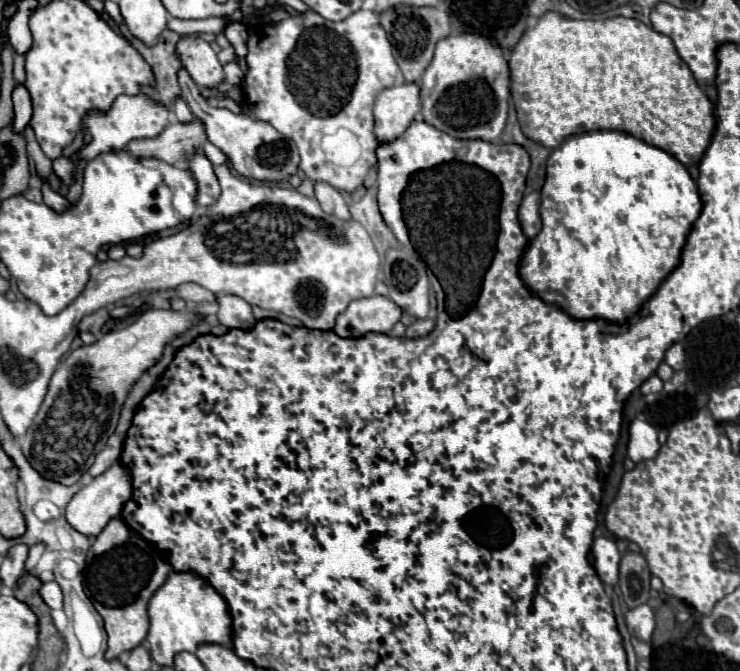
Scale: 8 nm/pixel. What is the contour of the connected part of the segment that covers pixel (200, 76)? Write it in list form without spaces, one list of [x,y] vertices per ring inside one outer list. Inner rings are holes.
[[[182,36],[176,44],[182,68],[200,88],[216,88],[222,84],[222,64],[212,46],[200,36]]]

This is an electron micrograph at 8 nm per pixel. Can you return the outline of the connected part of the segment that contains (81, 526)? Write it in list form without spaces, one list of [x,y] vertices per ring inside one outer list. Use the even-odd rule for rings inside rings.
[[[116,462],[106,472],[102,472],[96,478],[92,478],[92,482],[88,486],[80,488],[74,494],[74,498],[70,500],[70,504],[66,508],[66,518],[78,532],[82,532],[86,536],[98,536],[102,532],[102,528],[114,516],[120,516],[120,512],[122,512],[124,504],[130,500],[130,496],[132,496],[130,470],[126,466],[122,466],[122,462]]]

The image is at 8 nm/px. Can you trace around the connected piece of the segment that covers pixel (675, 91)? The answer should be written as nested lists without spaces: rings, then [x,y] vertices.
[[[544,14],[512,48],[510,54],[512,100],[526,138],[558,148],[564,138],[590,130],[620,130],[652,144],[686,168],[698,166],[716,128],[714,106],[698,86],[686,62],[678,56],[674,42],[634,18],[568,20],[560,14]]]

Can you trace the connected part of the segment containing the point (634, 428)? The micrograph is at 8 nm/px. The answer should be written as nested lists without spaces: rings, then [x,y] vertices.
[[[634,420],[630,424],[630,442],[627,445],[627,457],[632,462],[642,462],[650,460],[658,454],[660,442],[658,442],[658,430],[644,422],[644,420]]]

